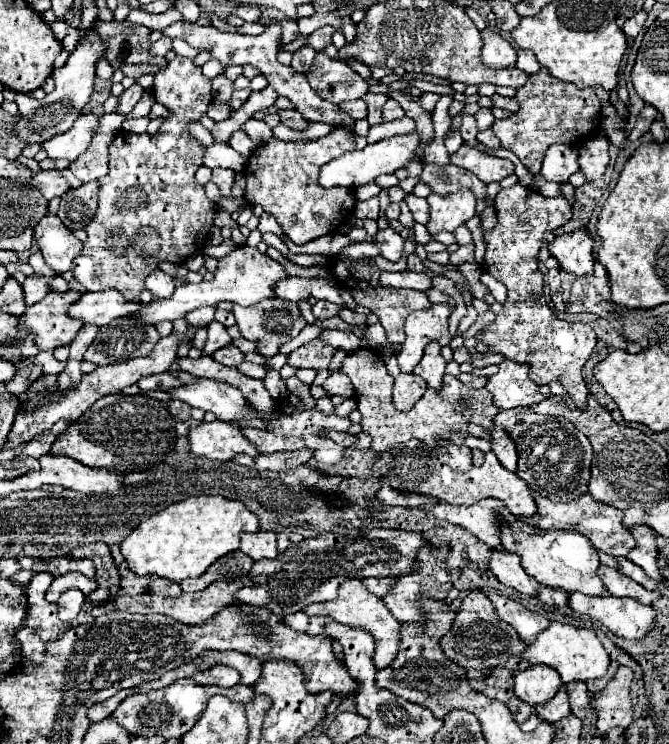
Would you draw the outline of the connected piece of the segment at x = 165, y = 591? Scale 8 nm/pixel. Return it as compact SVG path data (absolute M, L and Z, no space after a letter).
M152 576L152 580L150 580L150 592L160 594L160 596L180 596L182 594L180 584L164 580L164 578L158 578L158 576Z

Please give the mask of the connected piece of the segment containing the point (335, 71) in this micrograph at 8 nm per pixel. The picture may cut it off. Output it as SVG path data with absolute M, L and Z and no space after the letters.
M324 52L316 54L306 78L316 94L334 104L358 100L370 92L368 82L360 74L356 74L348 64L328 58Z

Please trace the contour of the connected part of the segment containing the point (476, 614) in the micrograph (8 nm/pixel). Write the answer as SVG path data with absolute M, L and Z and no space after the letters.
M468 592L460 604L458 618L454 620L454 626L444 634L440 642L446 656L450 656L454 662L458 662L462 668L496 668L502 666L510 672L520 672L530 668L530 664L522 658L522 652L526 650L526 644L520 640L518 632L512 630L506 622L502 622L494 610L494 604L490 598L480 592Z

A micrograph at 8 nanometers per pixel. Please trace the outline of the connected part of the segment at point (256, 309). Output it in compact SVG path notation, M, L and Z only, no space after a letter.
M272 298L272 300L262 300L258 304L254 304L252 308L242 308L242 306L234 306L234 318L236 318L236 326L242 334L242 338L252 340L258 344L258 352L270 360L278 348L286 342L290 342L292 338L298 336L298 332L306 326L306 320L300 314L300 308L296 302L288 302L288 300L280 300L280 298Z

